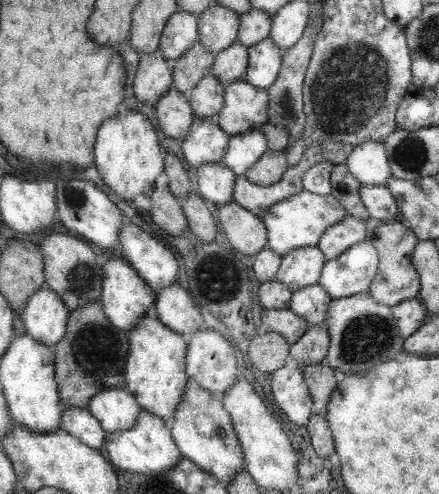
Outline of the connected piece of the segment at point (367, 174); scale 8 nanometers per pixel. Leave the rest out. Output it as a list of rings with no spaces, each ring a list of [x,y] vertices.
[[[369,140],[352,146],[345,165],[361,186],[385,185],[392,177],[388,161],[384,144]]]

